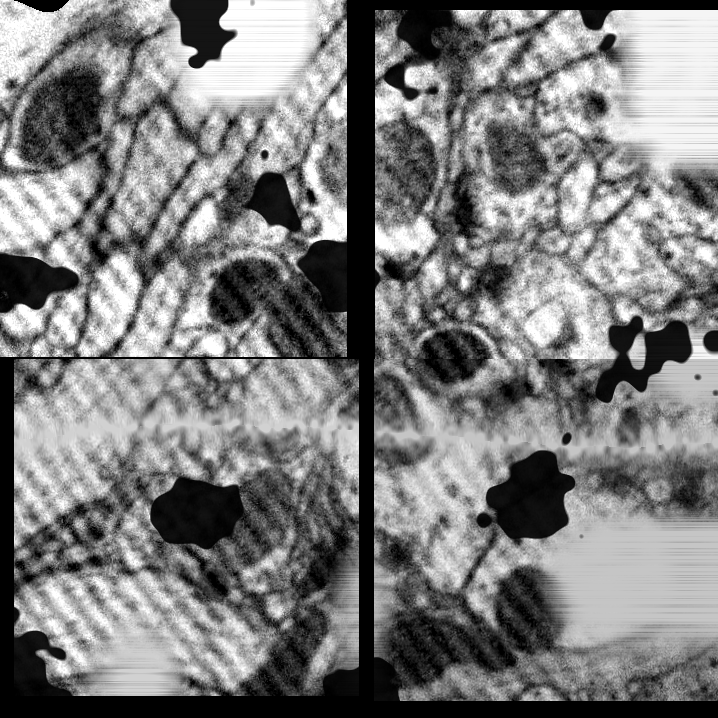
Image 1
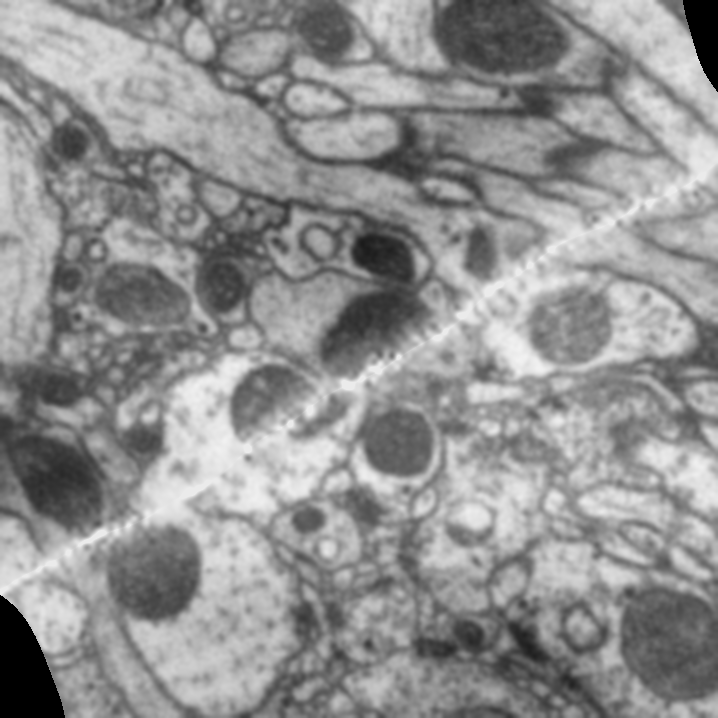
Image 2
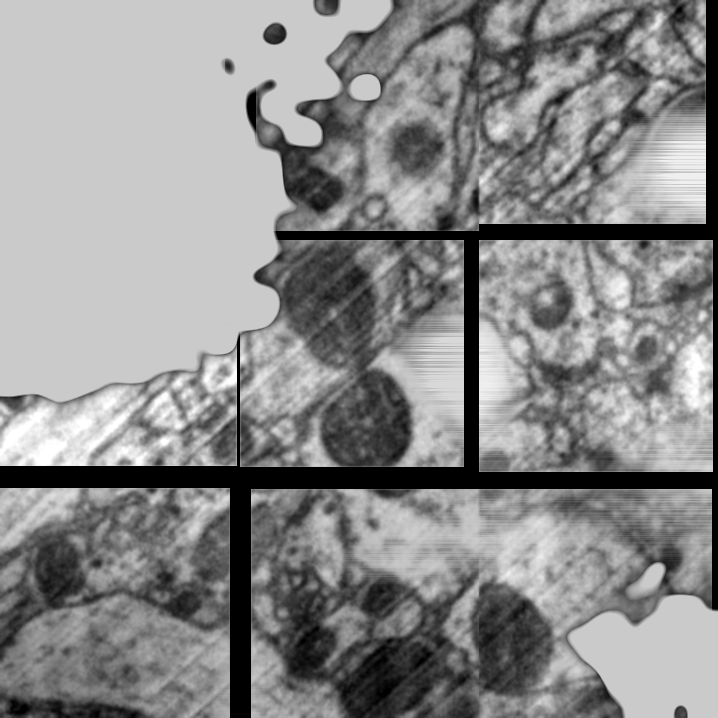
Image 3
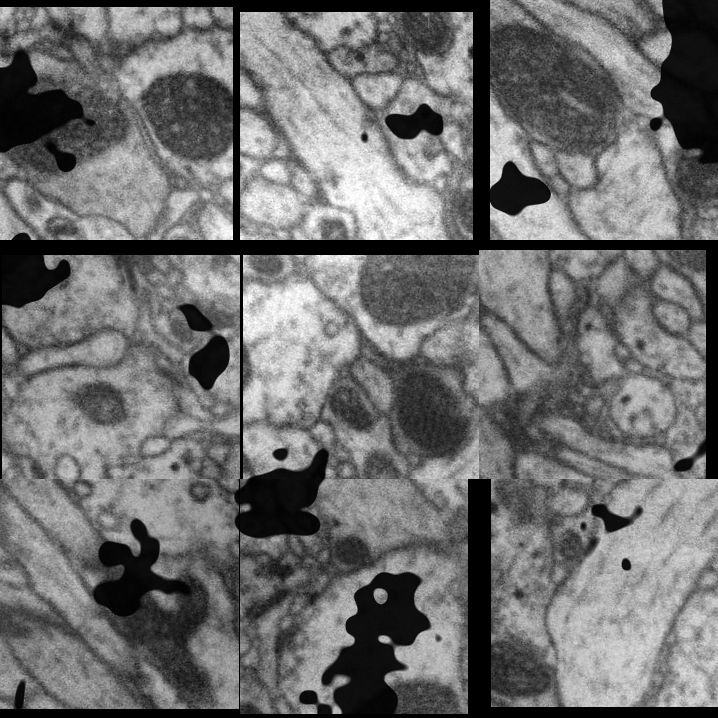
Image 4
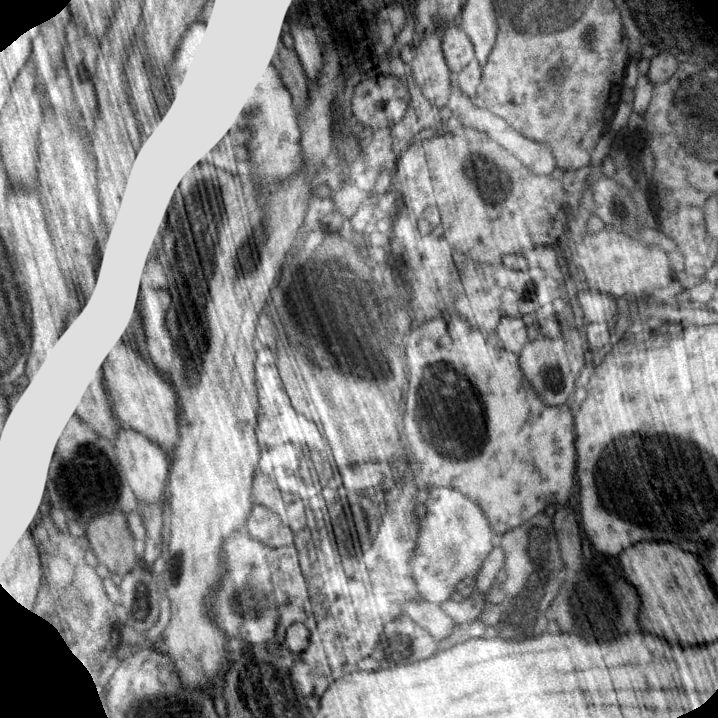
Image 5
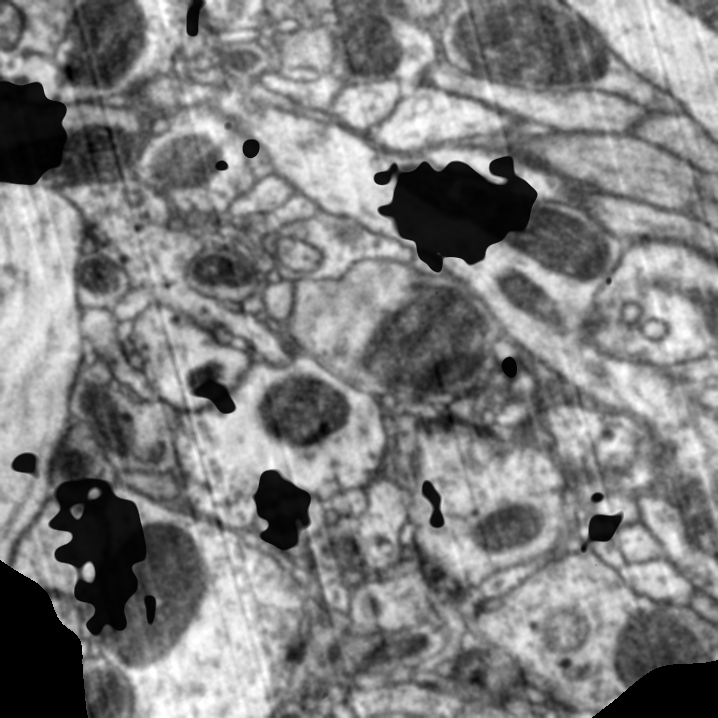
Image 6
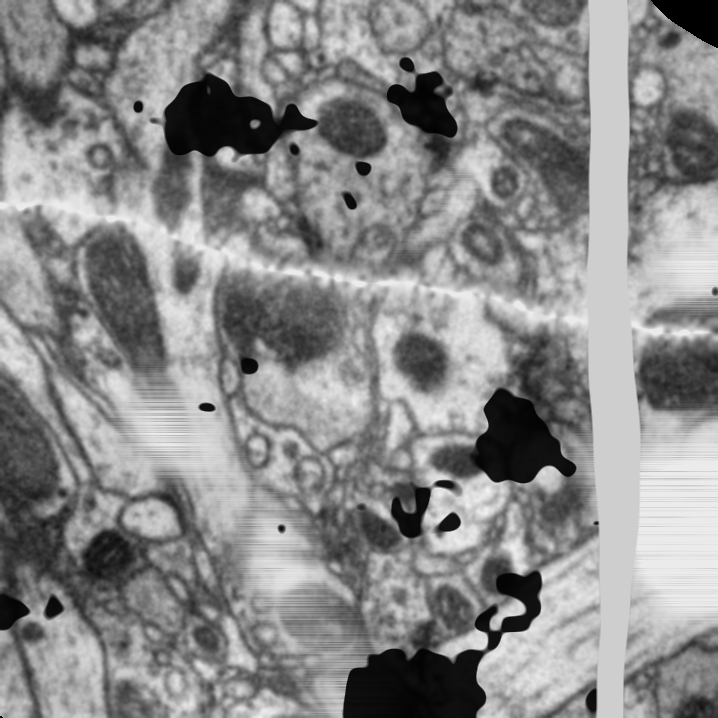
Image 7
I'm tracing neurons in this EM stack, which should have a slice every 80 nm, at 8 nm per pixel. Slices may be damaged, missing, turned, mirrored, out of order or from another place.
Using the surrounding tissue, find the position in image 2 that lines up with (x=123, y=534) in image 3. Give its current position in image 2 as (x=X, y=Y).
(x=122, y=198)

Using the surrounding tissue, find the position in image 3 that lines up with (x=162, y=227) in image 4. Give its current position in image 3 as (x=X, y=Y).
(x=254, y=414)

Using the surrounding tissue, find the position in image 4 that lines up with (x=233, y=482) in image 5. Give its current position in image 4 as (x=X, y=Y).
(x=313, y=74)

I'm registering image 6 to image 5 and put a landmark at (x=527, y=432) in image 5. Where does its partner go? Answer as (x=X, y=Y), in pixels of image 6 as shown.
(x=247, y=478)

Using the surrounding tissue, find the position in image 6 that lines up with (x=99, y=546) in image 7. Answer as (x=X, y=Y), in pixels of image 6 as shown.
(x=391, y=46)

